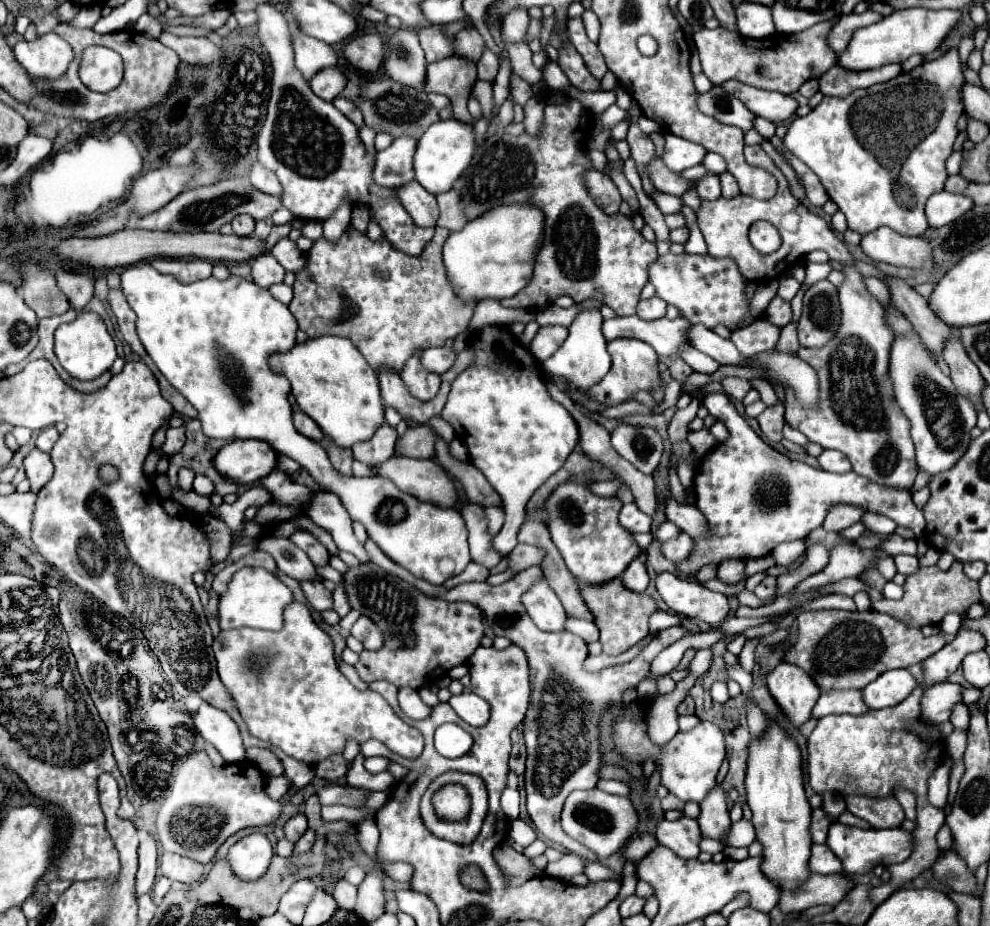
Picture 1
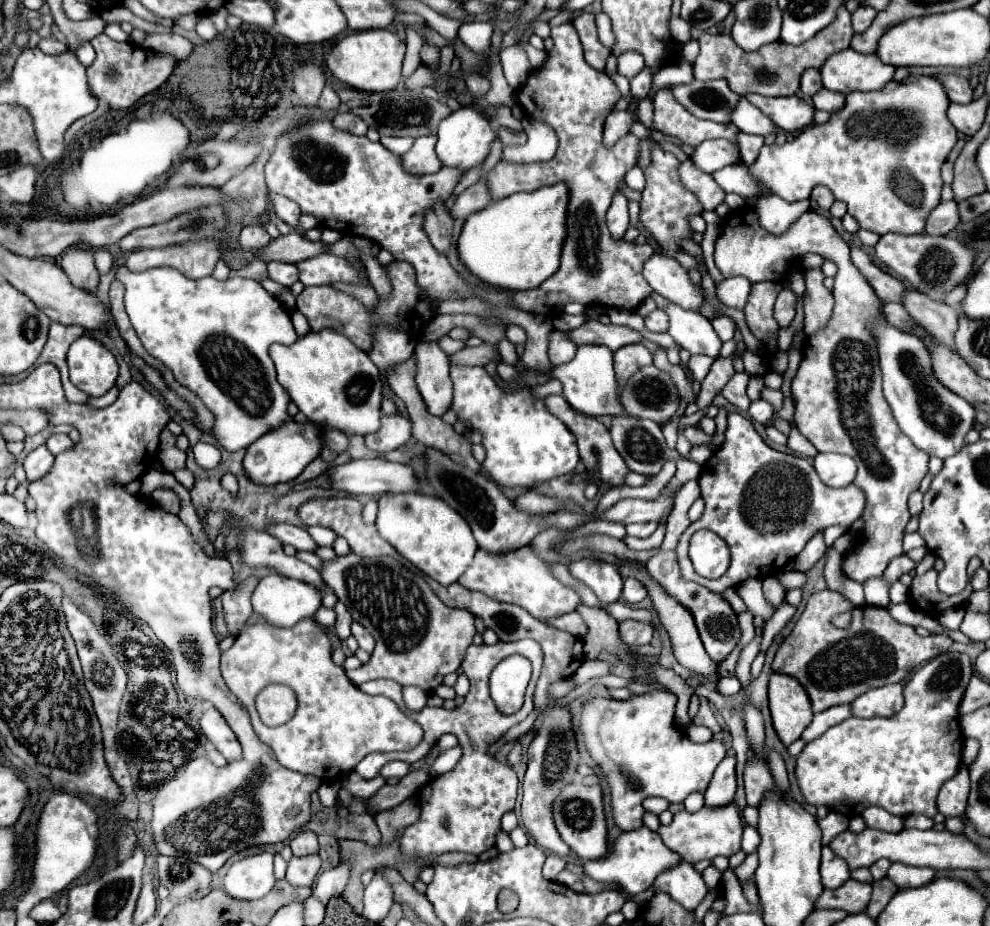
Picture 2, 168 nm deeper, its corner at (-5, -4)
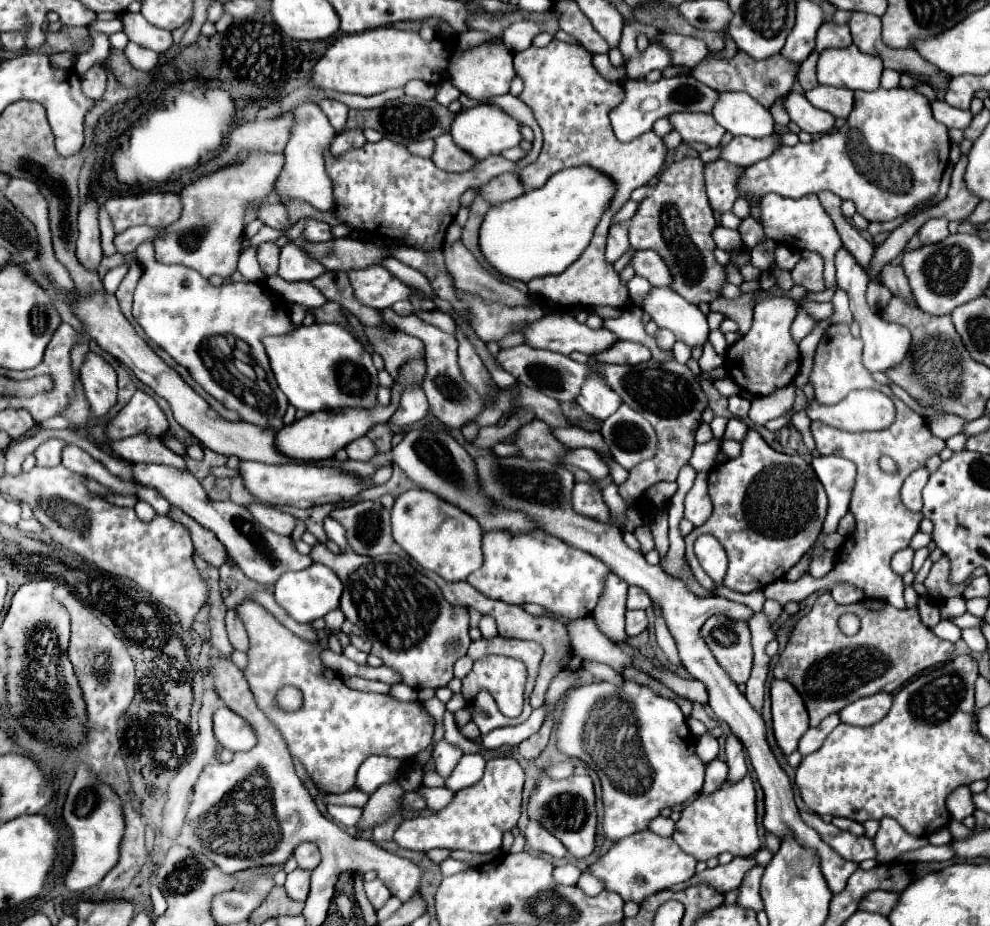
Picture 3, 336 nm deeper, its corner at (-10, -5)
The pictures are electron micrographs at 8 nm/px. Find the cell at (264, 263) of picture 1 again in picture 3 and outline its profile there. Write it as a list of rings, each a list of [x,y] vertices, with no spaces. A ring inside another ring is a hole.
[[[288,243],[280,251],[280,267],[278,275],[286,281],[314,281],[320,277],[326,269],[312,261],[296,243]]]

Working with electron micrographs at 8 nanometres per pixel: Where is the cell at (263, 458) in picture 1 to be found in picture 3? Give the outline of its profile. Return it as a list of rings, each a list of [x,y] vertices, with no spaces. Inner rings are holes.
[[[398,377],[394,381],[394,387],[392,387],[392,403],[388,407],[382,407],[382,405],[376,405],[374,409],[344,409],[344,411],[318,411],[318,413],[312,413],[312,415],[306,415],[290,425],[284,425],[278,433],[276,433],[276,449],[278,453],[284,453],[284,457],[292,459],[292,461],[298,461],[300,465],[310,465],[310,463],[316,463],[316,461],[326,461],[326,459],[332,459],[334,453],[342,447],[346,447],[350,441],[366,435],[366,431],[378,423],[380,415],[390,419],[392,413],[398,409],[400,405],[400,397],[402,397],[402,391],[406,389],[406,383],[402,381],[402,377]]]

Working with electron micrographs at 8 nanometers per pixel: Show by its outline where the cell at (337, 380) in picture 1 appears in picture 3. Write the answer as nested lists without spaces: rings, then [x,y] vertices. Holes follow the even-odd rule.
[[[300,325],[286,337],[264,337],[264,347],[270,357],[278,387],[296,409],[316,413],[324,409],[376,407],[378,369],[374,367],[370,353],[342,325]]]

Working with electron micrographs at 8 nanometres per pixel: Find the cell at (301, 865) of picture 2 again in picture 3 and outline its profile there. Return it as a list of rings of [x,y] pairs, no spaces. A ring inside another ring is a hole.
[[[294,869],[284,883],[286,893],[296,899],[296,901],[306,901],[308,897],[308,885],[310,885],[310,875],[306,869]]]

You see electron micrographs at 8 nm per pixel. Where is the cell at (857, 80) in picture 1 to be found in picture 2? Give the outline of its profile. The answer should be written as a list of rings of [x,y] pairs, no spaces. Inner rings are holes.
[[[853,48],[837,52],[819,68],[823,86],[833,92],[869,92],[893,80],[895,66],[883,64],[875,54],[859,54]]]

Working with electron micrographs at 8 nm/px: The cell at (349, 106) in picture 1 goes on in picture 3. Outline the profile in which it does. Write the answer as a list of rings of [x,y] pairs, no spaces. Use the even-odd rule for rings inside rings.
[[[346,129],[346,131],[340,131],[340,133],[334,137],[330,149],[332,149],[334,155],[340,155],[340,153],[344,153],[344,151],[348,151],[348,149],[362,147],[364,143],[366,143],[366,137],[364,137],[362,129]]]

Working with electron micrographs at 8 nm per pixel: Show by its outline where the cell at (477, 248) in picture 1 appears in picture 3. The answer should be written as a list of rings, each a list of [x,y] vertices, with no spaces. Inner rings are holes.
[[[586,165],[556,173],[540,189],[494,205],[480,225],[480,251],[484,259],[504,277],[532,281],[536,277],[560,275],[588,247],[594,227],[614,195],[614,183]]]

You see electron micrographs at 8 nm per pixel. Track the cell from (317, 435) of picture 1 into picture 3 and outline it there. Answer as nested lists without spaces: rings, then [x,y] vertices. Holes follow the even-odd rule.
[[[358,437],[356,441],[346,445],[346,453],[348,453],[348,459],[368,461],[376,453],[376,447],[368,437]]]

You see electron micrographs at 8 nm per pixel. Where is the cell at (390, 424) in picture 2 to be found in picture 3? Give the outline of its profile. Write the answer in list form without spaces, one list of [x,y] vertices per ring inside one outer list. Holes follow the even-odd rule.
[[[412,389],[412,391],[404,391],[402,393],[402,401],[400,407],[396,409],[396,413],[390,417],[390,423],[398,425],[398,427],[410,427],[418,421],[422,421],[428,413],[428,401],[422,389]]]

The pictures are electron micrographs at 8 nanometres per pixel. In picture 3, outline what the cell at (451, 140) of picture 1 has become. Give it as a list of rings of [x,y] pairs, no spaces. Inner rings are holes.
[[[476,105],[472,109],[464,109],[456,115],[456,119],[452,121],[450,127],[450,135],[454,139],[454,143],[466,151],[468,155],[472,155],[476,161],[486,159],[490,155],[500,155],[502,151],[516,147],[522,141],[520,135],[520,125],[518,121],[514,121],[510,115],[506,115],[502,109],[496,109],[494,105]]]

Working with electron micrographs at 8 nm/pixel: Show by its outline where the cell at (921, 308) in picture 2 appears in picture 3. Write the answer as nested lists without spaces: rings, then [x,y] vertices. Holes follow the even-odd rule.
[[[884,265],[882,269],[882,285],[886,285],[892,295],[896,297],[904,297],[910,305],[916,305],[916,301],[912,301],[912,291],[910,291],[910,285],[908,285],[908,279],[902,271],[902,267],[894,267],[894,265]]]

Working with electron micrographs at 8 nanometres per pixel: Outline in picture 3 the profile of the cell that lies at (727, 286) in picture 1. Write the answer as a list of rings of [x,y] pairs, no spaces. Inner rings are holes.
[[[634,251],[632,267],[636,275],[648,279],[654,287],[672,285],[672,273],[668,273],[668,265],[656,251]]]

